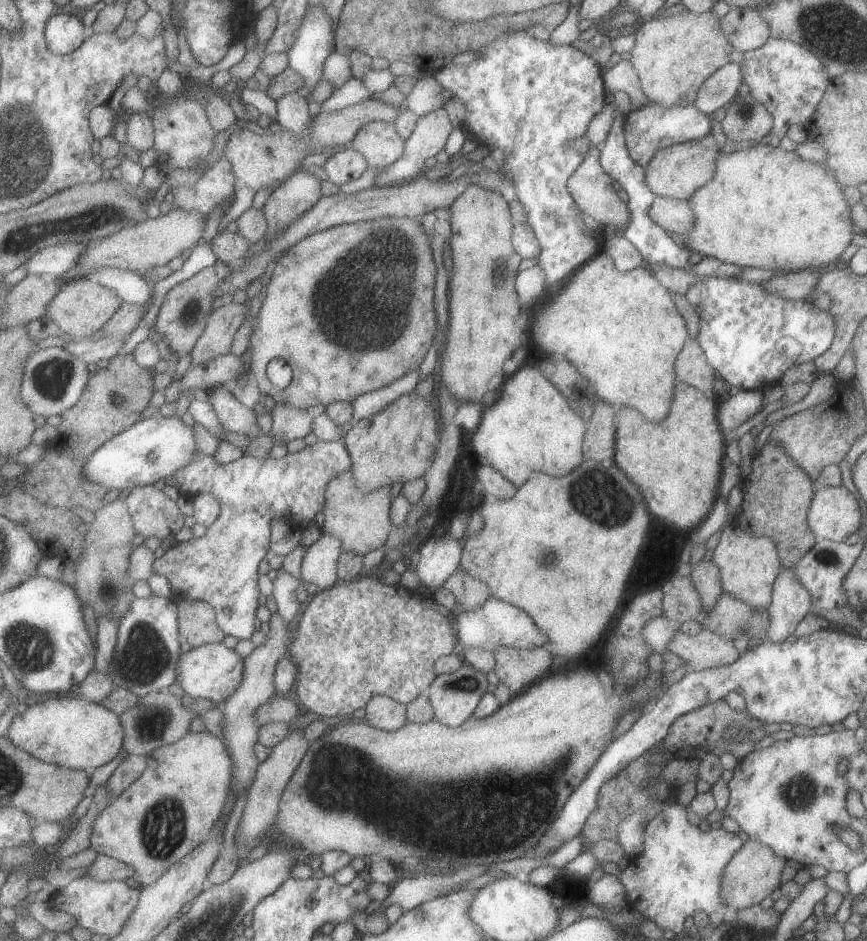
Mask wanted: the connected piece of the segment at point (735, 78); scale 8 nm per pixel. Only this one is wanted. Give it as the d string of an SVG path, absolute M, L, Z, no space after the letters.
M727 63L704 80L693 103L697 110L710 115L719 108L725 108L734 98L744 91L740 63Z

